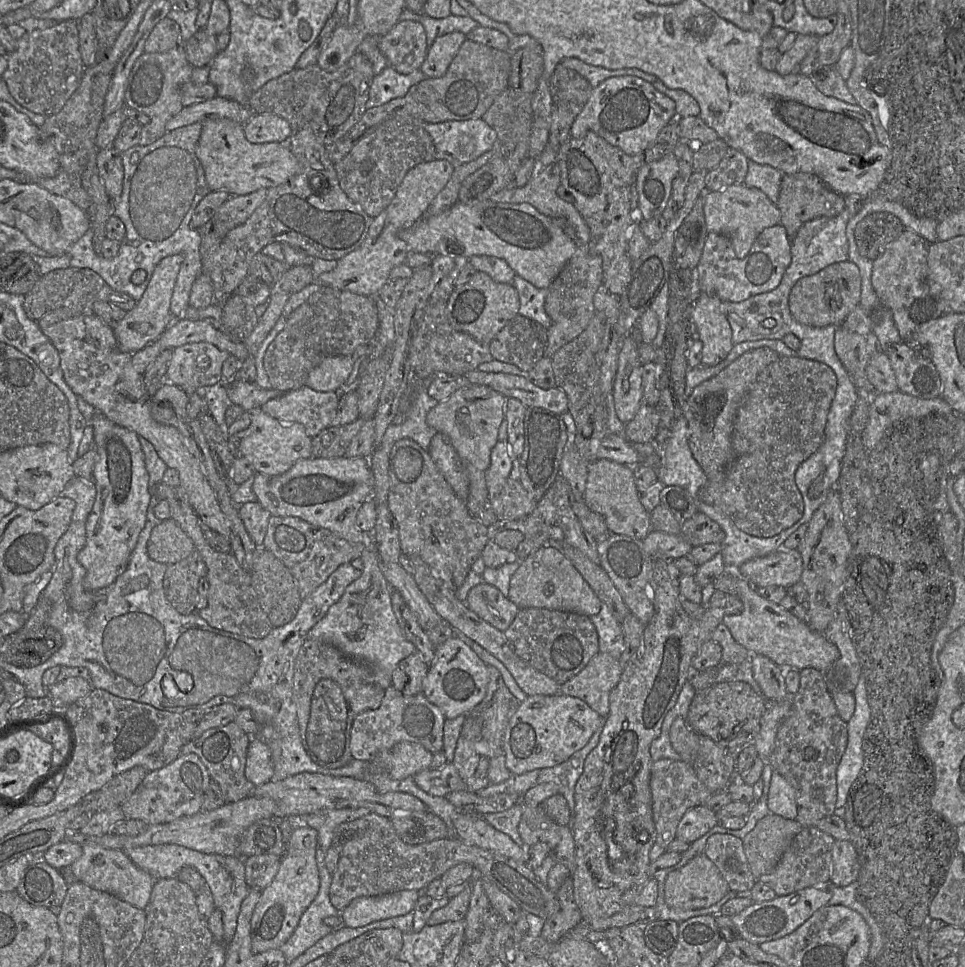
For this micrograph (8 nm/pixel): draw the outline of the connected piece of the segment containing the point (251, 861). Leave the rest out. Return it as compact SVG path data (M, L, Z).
M273 854L254 855L244 858L245 881L250 889L262 891L276 876L280 857Z

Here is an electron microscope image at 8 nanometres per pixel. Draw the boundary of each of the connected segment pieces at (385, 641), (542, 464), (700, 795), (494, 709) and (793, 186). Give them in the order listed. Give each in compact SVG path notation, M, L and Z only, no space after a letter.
M365 549L360 559L363 561L362 575L352 582L343 593L340 600L330 607L327 614L307 634L307 639L327 643L339 649L344 655L366 665L373 675L375 683L384 690L392 685L392 674L400 661L417 651L401 628L393 611L392 588L381 571L381 560L375 550Z
M526 407L524 416L524 448L519 458L518 479L537 502L546 494L560 474L560 464L571 443L562 415L542 407Z
M660 759L652 763L650 790L656 829L656 840L649 854L653 862L667 851L668 845L676 838L676 830L683 815L693 807L704 805L713 793L699 780L691 764L671 759Z
M487 665L487 669L489 681L486 695L465 715L452 761L465 782L467 791L472 793L477 793L488 786L490 760L498 755L503 755L506 728L521 704L505 685L499 670L491 665Z
M782 176L777 207L781 214L780 223L785 227L790 238L794 237L799 228L806 222L818 217L835 217L845 209L845 198L827 186L819 192L812 192L800 187L791 176Z

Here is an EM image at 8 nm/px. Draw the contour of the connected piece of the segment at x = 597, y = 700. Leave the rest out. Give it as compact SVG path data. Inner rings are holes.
M597 653L580 673L561 685L560 694L581 699L601 717L607 718L610 693L622 672L619 659Z

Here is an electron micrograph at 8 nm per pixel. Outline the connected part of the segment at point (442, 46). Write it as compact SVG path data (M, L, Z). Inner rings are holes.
M452 32L436 38L428 48L419 70L427 78L442 77L465 39L466 34L461 32Z

